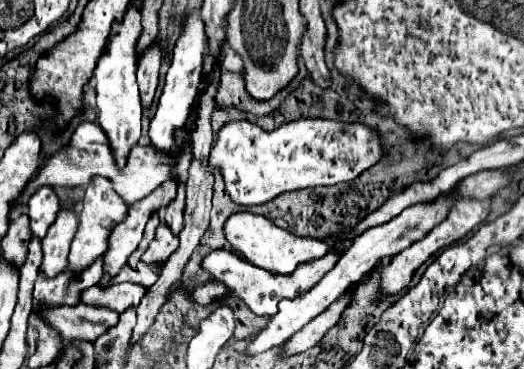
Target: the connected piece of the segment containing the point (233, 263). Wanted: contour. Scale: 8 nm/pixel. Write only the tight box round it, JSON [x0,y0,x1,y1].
[200,250,340,318]

